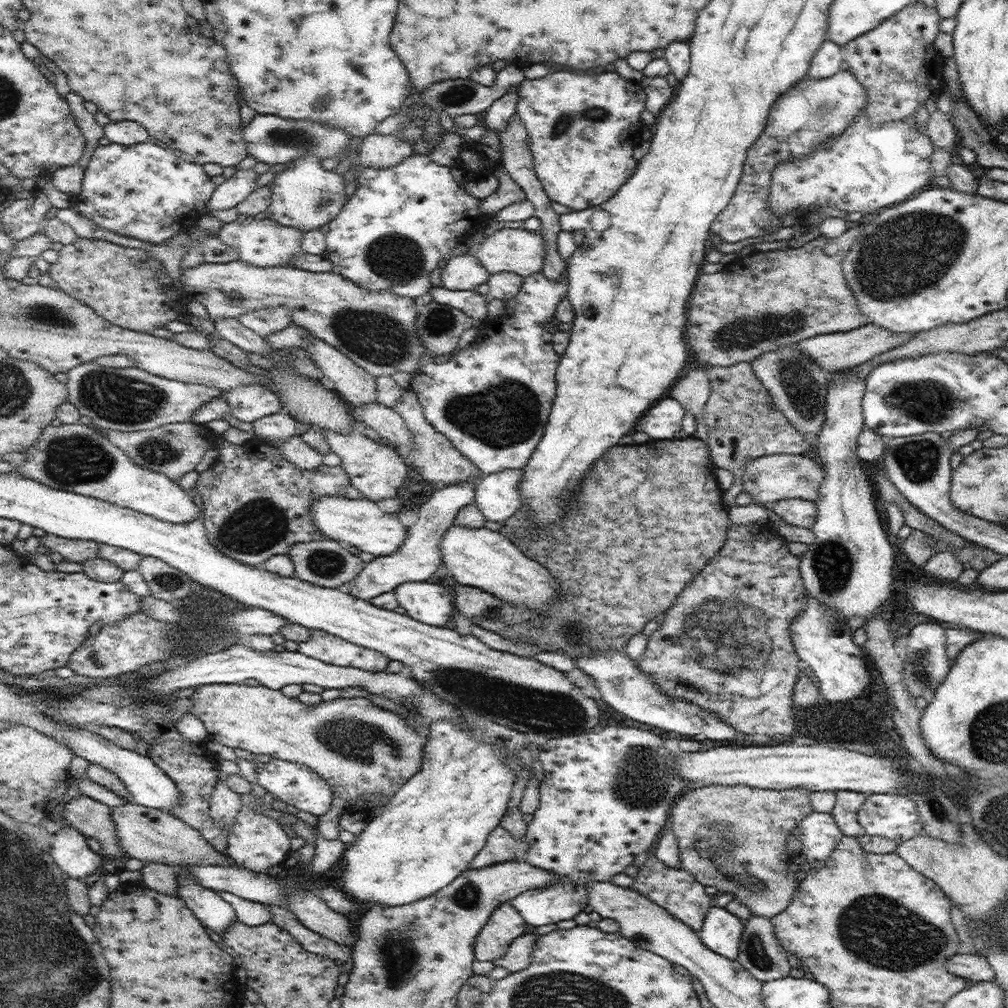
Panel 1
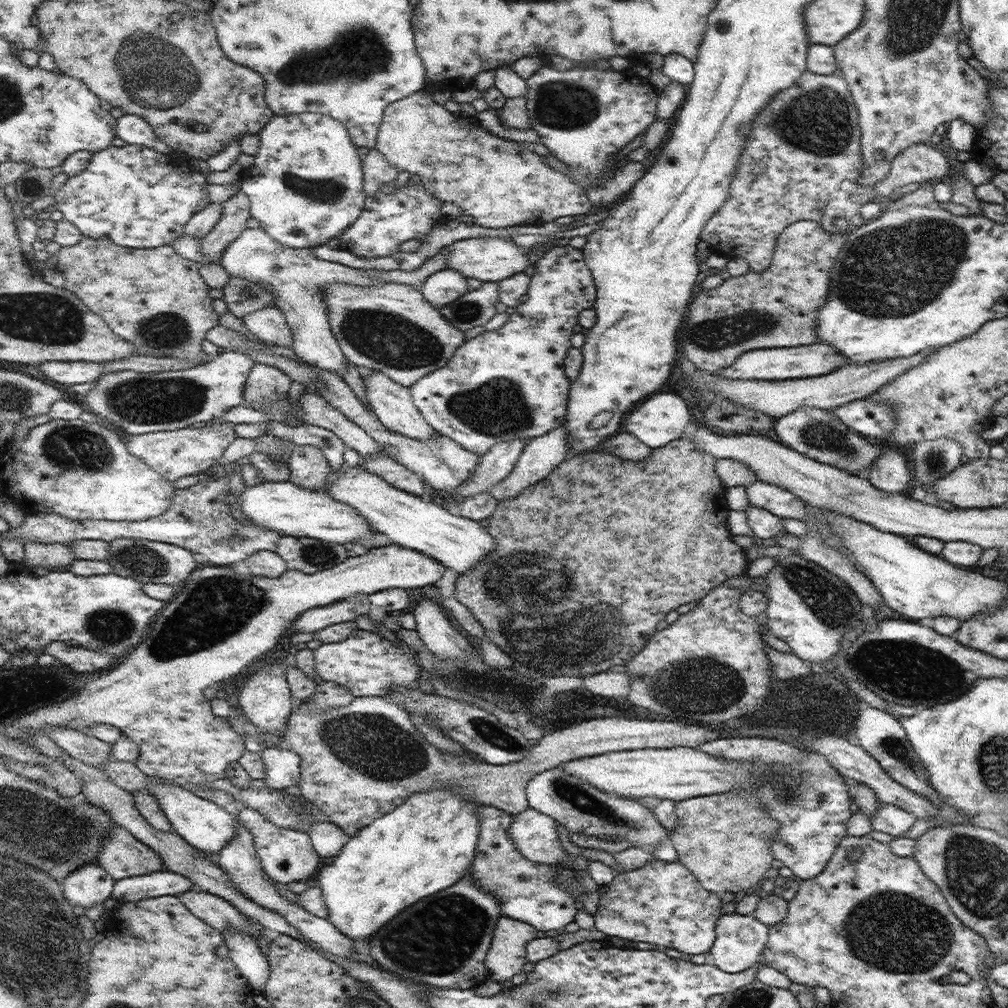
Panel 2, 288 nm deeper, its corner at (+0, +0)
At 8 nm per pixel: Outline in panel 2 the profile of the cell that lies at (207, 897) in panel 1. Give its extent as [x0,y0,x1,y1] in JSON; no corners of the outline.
[223,928,269,1000]

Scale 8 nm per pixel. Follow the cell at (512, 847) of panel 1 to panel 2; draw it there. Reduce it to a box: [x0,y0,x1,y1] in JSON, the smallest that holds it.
[509,808,567,868]

